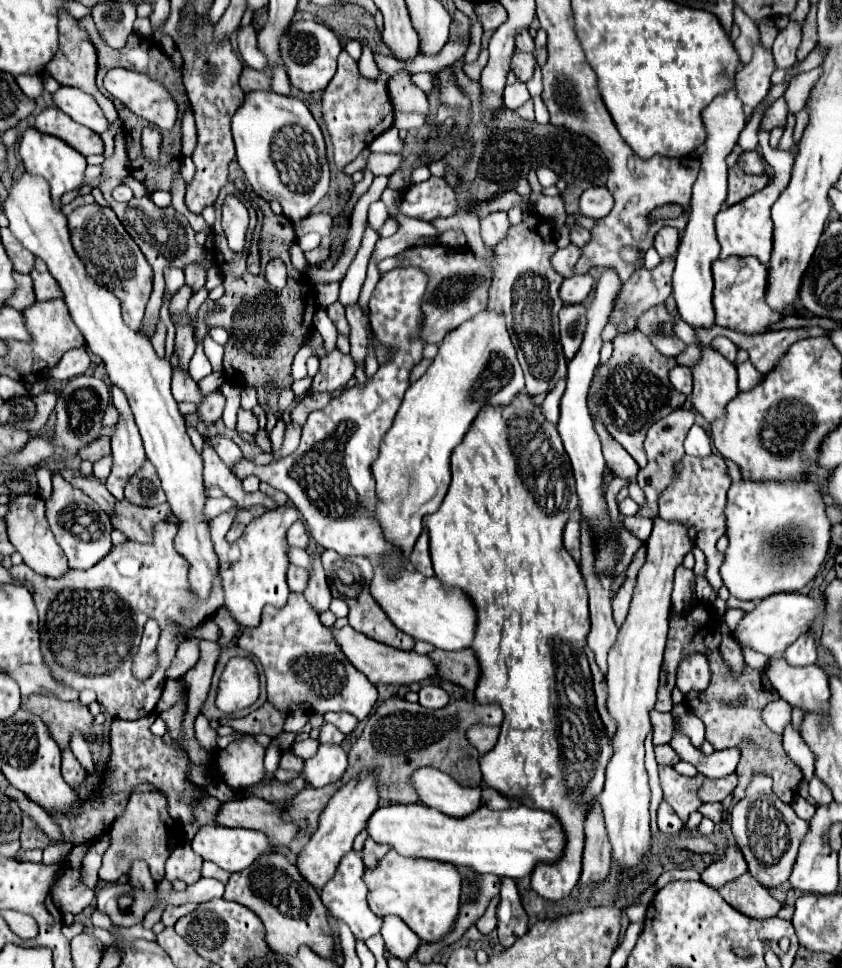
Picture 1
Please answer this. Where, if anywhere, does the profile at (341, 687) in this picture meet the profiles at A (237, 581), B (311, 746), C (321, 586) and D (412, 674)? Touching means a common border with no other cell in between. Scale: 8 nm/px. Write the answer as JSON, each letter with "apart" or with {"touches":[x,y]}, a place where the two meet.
{"A":{"touches":[262,611]},"B":"apart","C":{"touches":[309,603]},"D":{"touches":[349,660]}}

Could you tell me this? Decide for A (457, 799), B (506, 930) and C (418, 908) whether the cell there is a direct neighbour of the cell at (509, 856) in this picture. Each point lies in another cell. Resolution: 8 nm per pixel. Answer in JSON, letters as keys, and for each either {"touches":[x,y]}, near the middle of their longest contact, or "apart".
{"A":{"touches":[447,814]},"B":{"touches":[509,878]},"C":{"touches":[423,857]}}

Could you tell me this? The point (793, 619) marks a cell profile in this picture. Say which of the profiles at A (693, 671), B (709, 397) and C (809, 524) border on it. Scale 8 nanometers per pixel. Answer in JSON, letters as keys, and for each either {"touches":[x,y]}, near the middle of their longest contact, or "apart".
{"A":"apart","B":"apart","C":{"touches":[779,592]}}

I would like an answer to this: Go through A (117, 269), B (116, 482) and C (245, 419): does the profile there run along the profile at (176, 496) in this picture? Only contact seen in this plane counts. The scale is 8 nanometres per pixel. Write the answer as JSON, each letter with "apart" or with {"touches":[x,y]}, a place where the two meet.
{"A":{"touches":[95,280]},"B":{"touches":[133,418]},"C":"apart"}

